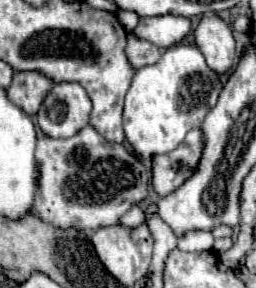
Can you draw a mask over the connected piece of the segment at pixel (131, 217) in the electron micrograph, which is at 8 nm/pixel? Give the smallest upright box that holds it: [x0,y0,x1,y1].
[119,206,145,228]

